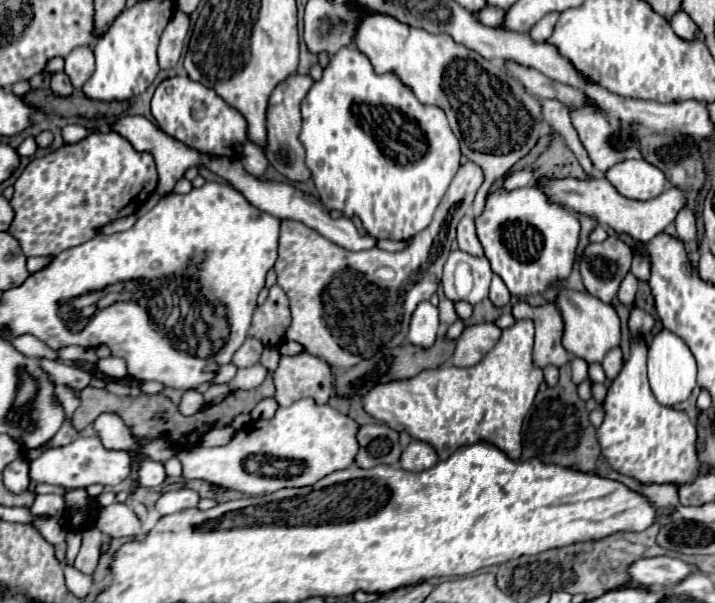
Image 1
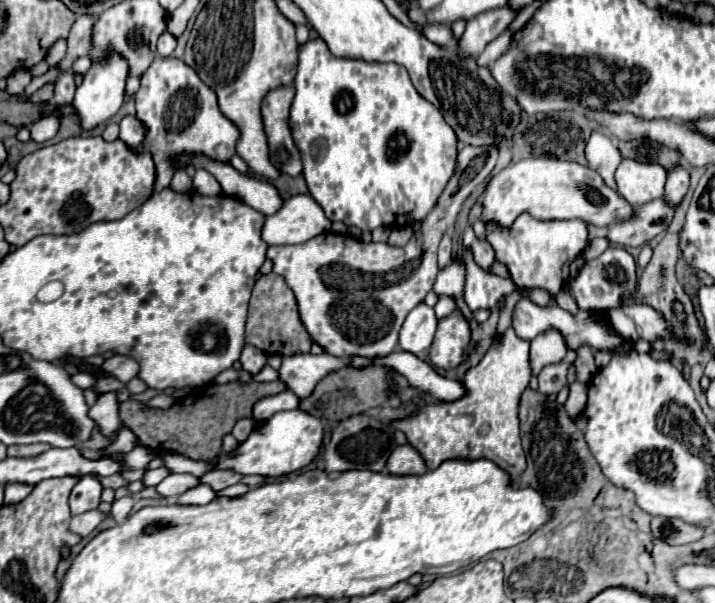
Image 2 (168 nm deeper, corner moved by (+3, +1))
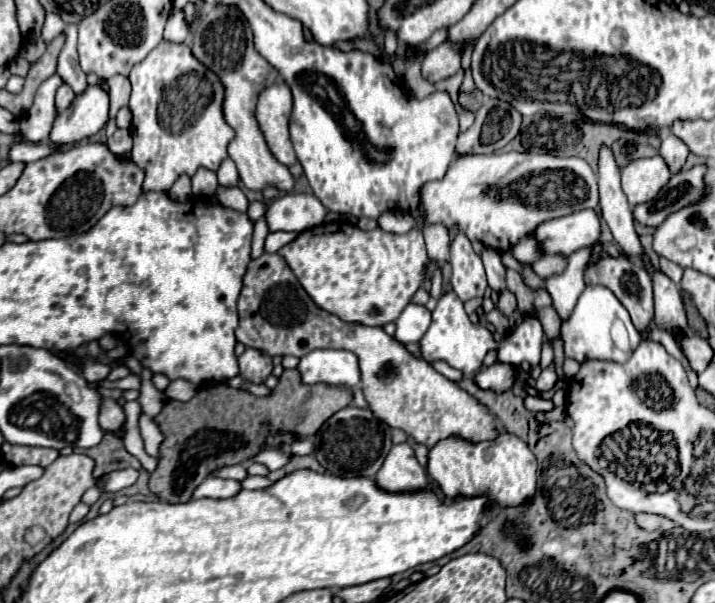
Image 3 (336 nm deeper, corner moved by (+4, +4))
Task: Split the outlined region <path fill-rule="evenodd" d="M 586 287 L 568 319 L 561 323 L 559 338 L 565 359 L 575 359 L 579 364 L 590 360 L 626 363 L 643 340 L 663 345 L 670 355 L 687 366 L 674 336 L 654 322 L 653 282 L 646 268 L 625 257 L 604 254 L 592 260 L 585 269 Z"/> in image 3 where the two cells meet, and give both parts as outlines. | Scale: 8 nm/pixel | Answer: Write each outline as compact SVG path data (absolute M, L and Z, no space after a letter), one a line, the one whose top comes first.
M604 254L599 258L592 260L585 269L584 280L586 286L600 285L608 291L612 291L615 297L627 308L631 316L632 323L639 331L644 333L653 327L654 322L654 292L653 282L646 268L638 262L633 262L625 257L625 254L619 257Z
M600 285L586 286L577 300L577 304L568 319L561 323L559 338L562 342L565 359L575 359L579 364L590 360L614 361L614 363L626 363L633 351L639 347L643 340L654 341L663 345L670 355L687 366L686 358L680 351L674 336L659 326L653 325L646 333L639 331L631 321L627 308L615 297L612 291L608 291Z

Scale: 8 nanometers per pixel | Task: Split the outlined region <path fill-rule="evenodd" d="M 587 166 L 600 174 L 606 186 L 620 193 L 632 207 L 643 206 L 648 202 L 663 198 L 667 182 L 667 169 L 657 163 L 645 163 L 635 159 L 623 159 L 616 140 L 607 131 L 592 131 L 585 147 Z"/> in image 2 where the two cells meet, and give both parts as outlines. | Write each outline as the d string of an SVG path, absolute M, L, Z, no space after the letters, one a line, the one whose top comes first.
M605 129L592 131L585 147L585 157L587 166L600 174L606 186L617 191L615 172L623 157L617 148L616 140Z
M623 159L615 172L617 193L632 207L663 198L667 169L657 163Z

